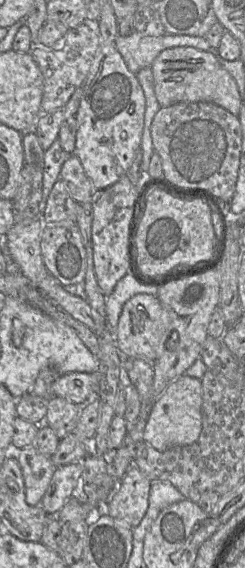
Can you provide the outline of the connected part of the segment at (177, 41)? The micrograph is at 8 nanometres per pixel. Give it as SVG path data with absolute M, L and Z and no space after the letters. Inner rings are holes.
M135 31L129 36L121 36L118 33L114 45L122 55L128 69L132 73L136 74L138 82L141 85L144 92L145 96L144 128L140 144L140 150L142 151L142 170L144 172L148 172L150 159L152 154L154 153L150 127L154 116L160 109L160 105L156 99L154 92L154 78L151 69L153 61L163 50L173 47L195 47L199 50L213 54L217 59L219 59L217 56L221 55L217 48L210 46L205 37L195 37L189 35L164 34L161 36L149 36L142 34L138 31Z

